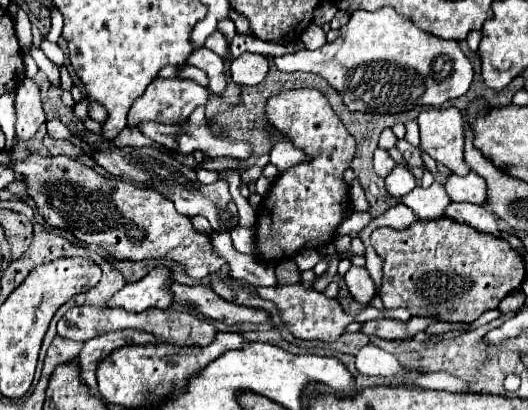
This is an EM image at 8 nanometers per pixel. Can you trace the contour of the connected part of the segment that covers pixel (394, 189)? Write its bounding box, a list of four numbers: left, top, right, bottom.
[384,165,416,197]

